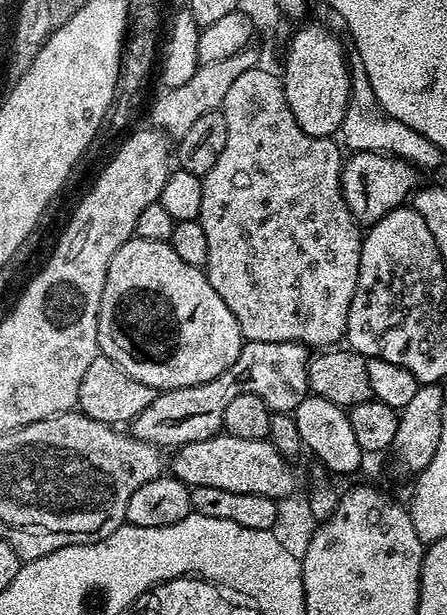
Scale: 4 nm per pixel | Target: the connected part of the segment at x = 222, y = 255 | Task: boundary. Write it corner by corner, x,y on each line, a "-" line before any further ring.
254,68
243,72
243,76
239,76
231,83
227,96
223,96
220,112
227,120
227,144
223,144
223,152
219,152
219,160
215,160
211,172
207,172
201,178
203,204
199,221
204,235
207,236
207,260
203,269
209,278
211,288
219,292
223,304
231,308
231,316
239,320
242,339
250,342
299,342
306,348
333,348
340,343
337,341
345,338
347,316
359,280
359,256
363,237
362,227
358,226
343,200
341,191
342,147
333,138
307,136
307,132
299,128
295,116
291,116
282,75
261,69

